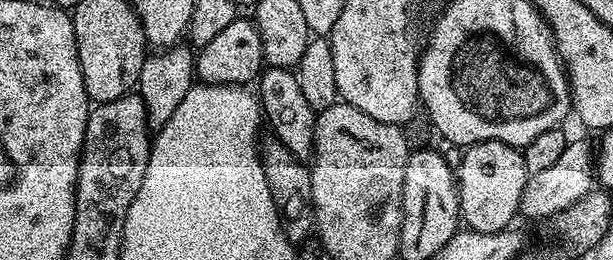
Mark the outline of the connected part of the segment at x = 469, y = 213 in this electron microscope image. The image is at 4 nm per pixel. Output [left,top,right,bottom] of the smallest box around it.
[456,141,527,233]

